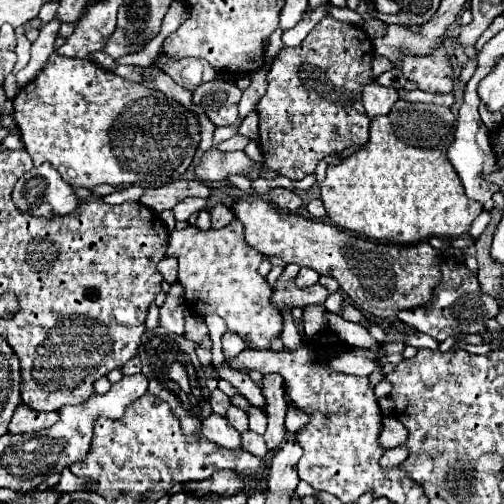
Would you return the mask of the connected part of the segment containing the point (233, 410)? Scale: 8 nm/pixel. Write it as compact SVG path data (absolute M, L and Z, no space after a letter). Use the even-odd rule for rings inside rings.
M230 405L230 409L226 411L226 419L234 425L236 431L240 431L240 433L248 431L248 415L246 415L242 409Z

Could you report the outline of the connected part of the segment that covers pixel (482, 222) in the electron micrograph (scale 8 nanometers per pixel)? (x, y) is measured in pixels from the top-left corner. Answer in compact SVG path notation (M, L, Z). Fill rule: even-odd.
M488 212L481 213L472 222L469 234L475 239L477 239L483 233L489 222L490 222L490 213Z

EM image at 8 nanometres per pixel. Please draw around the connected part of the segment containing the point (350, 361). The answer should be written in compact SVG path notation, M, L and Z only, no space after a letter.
M344 353L340 357L336 357L330 365L330 369L334 371L342 371L342 373L352 373L352 375L370 375L372 371L380 369L380 361L370 359L370 357L362 357L362 355L354 355L354 353Z

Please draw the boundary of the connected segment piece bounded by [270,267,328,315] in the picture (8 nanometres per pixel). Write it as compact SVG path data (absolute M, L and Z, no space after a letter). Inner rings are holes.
M286 267L282 271L282 275L278 277L276 281L276 287L272 289L272 305L280 311L284 309L294 309L294 307L300 307L304 309L306 305L316 305L316 303L324 303L326 297L328 297L328 291L318 283L318 285L312 285L308 289L300 289L296 287L294 279L296 279L296 273L298 269L290 269Z

